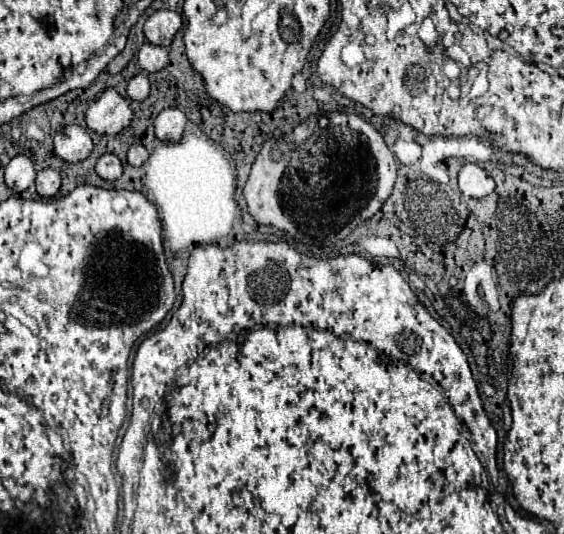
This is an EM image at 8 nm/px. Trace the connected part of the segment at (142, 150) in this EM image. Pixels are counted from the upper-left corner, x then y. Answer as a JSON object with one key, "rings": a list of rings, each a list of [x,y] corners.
{"rings":[[[132,145],[132,147],[128,149],[128,163],[130,163],[132,167],[140,167],[146,159],[148,159],[146,147],[142,147],[142,145]]]}

